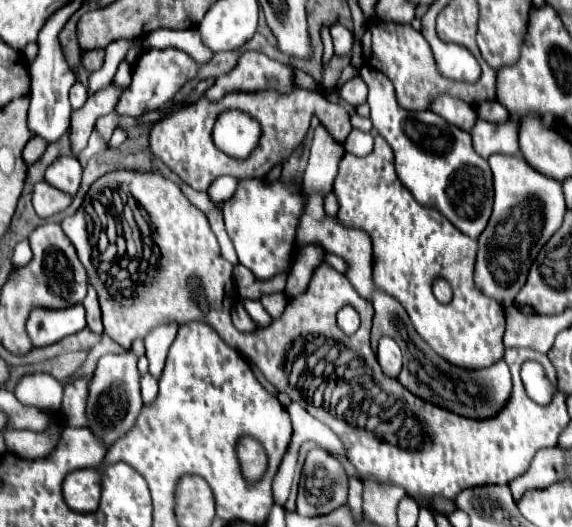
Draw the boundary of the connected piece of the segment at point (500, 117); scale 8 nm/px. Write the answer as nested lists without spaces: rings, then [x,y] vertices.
[[[492,100],[492,102],[484,102],[476,108],[478,112],[478,118],[486,120],[486,122],[494,122],[494,124],[500,124],[500,122],[508,122],[510,120],[510,112],[506,112],[506,108],[502,108],[502,104],[498,100]]]

